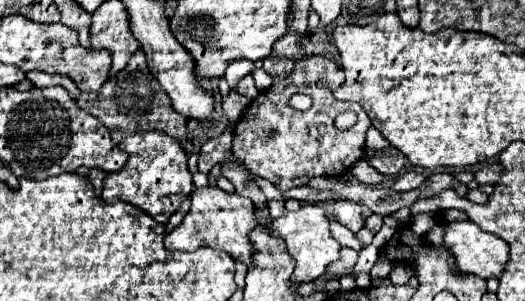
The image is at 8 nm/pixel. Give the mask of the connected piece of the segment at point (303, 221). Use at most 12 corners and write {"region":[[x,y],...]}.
{"region":[[318,204],[272,222],[296,260],[292,280],[318,280],[340,244]]}

